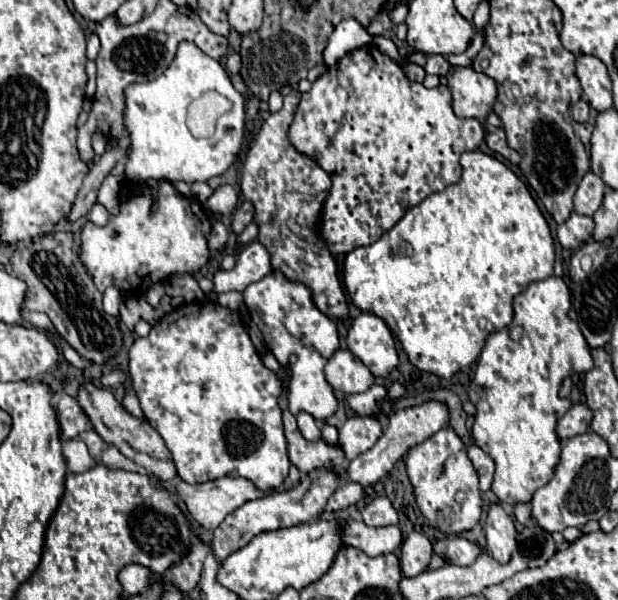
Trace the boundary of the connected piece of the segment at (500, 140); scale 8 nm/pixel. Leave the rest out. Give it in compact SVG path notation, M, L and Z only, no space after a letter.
M496 128L496 130L488 132L486 134L486 144L488 144L490 150L502 154L508 162L512 162L512 164L518 164L520 162L520 154L506 144L506 134L504 134L502 128Z

